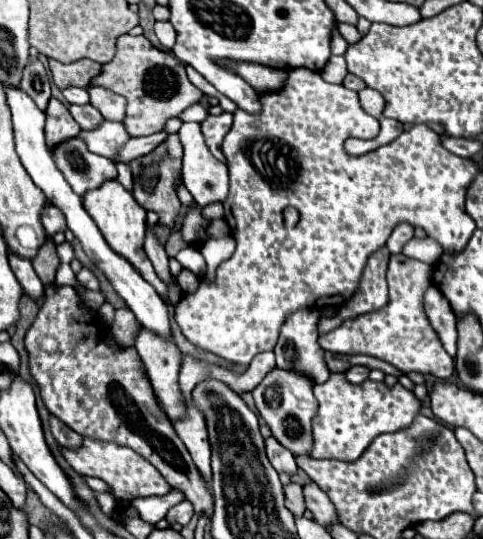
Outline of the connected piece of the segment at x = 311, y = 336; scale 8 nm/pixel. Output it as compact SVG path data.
M303 307L303 309L297 309L295 313L291 313L285 319L285 323L281 325L281 333L273 347L273 353L277 357L277 367L307 373L315 379L315 383L325 383L329 379L329 369L327 369L325 357L323 357L325 351L317 345L319 319L321 319L321 311L315 307Z

